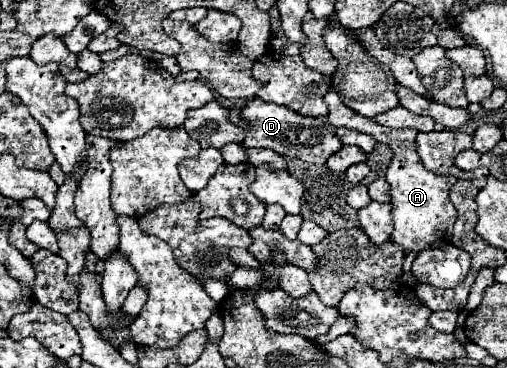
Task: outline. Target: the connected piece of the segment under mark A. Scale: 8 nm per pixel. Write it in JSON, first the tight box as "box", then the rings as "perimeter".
{"box":[326,90,456,250],"perimeter":[[[332,90],[326,94],[326,104],[328,104],[328,122],[336,128],[346,126],[356,132],[370,134],[376,142],[384,142],[394,150],[394,158],[388,165],[386,180],[390,184],[390,204],[392,204],[392,220],[394,220],[394,232],[392,238],[406,250],[426,250],[426,248],[438,248],[450,244],[450,234],[452,226],[456,222],[456,208],[448,198],[448,192],[452,184],[456,182],[454,176],[444,176],[436,174],[424,168],[418,152],[416,152],[416,130],[404,128],[404,130],[394,130],[386,126],[376,126],[370,118],[364,118],[360,114],[354,114],[340,96]]]}

